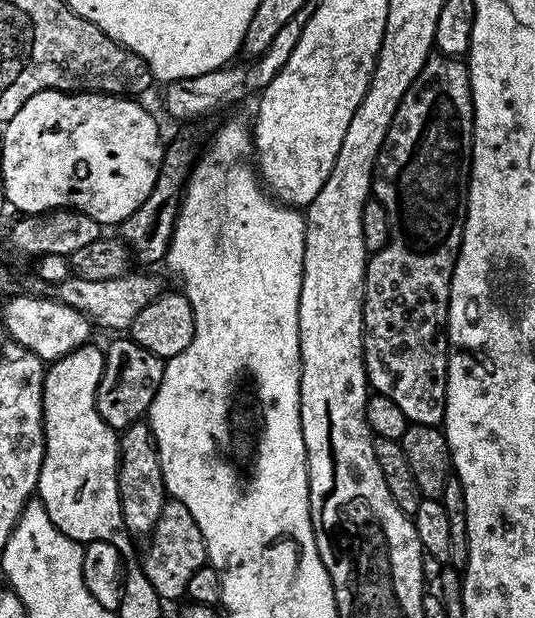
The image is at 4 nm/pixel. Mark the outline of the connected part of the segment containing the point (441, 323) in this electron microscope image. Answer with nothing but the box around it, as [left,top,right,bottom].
[363,56,473,426]

